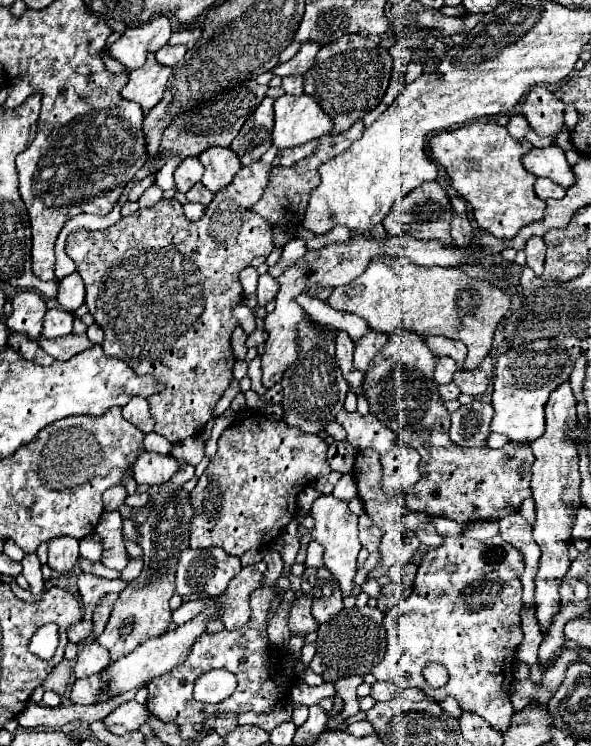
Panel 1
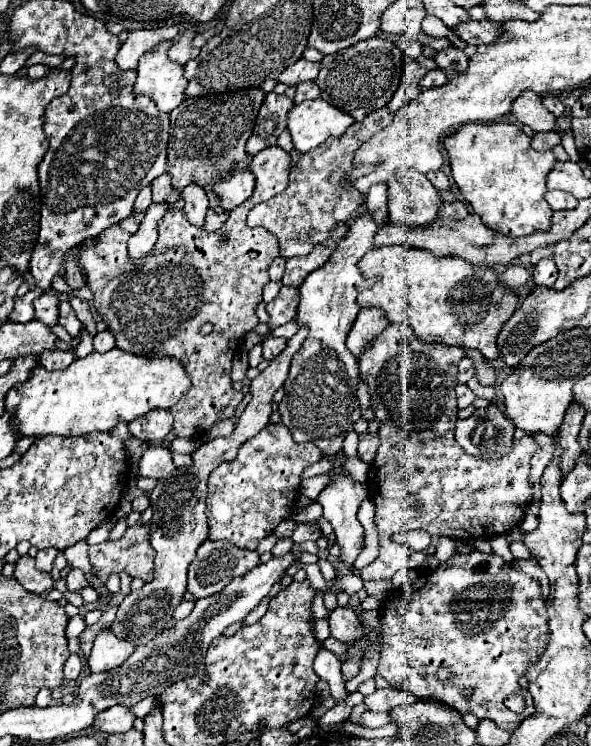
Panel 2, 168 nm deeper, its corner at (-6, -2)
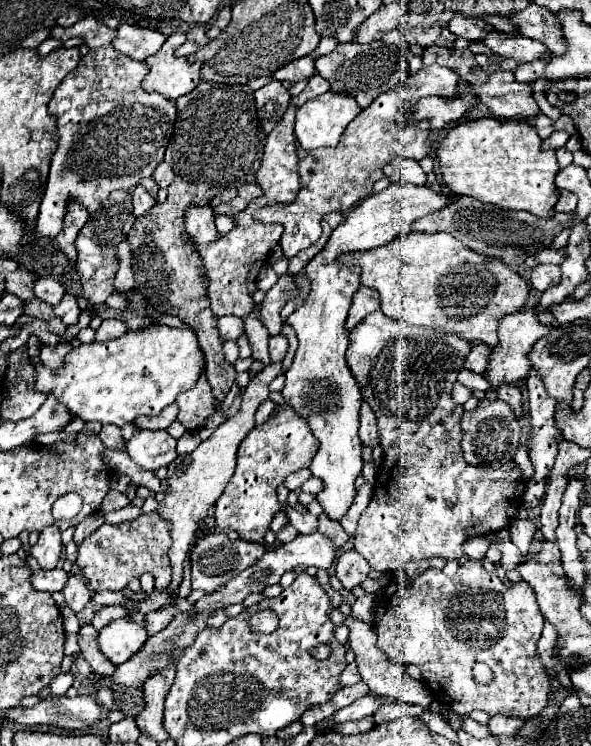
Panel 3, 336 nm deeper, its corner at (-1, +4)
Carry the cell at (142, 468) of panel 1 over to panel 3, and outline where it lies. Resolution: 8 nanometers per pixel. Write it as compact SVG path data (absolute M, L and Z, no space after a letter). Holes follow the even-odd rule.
M138 430L126 444L130 458L144 470L156 470L176 460L176 440L168 432Z

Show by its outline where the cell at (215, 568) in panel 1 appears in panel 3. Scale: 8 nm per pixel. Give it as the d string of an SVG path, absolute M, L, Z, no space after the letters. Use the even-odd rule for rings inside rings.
M202 534L190 552L192 588L202 592L214 592L218 586L222 586L222 582L228 582L246 566L252 566L264 552L266 552L264 544L258 544L258 542L230 540L226 534Z

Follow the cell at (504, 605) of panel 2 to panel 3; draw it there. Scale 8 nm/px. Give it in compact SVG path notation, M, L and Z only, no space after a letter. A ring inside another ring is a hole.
M468 560L458 568L454 578L442 576L442 580L438 580L438 572L426 574L424 578L422 572L416 580L398 585L397 590L395 582L391 582L380 594L380 602L375 611L374 627L380 652L390 658L390 662L418 666L422 672L422 682L430 690L430 694L456 714L470 714L472 710L482 710L490 716L504 714L532 718L542 710L542 706L546 706L550 682L536 654L536 644L542 636L544 618L538 610L534 590L528 582L516 582L508 588L492 572L480 576L478 560ZM476 662L484 662L492 668L492 684L480 686L474 682L472 666Z

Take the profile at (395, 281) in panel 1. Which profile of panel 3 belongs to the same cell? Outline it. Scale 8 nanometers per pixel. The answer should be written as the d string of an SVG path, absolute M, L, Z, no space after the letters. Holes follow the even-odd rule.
M446 232L402 234L386 246L362 254L342 254L340 262L362 268L362 286L378 290L386 316L404 320L410 326L440 328L462 340L482 342L492 348L498 344L496 328L500 318L524 306L530 292L526 280L502 260L468 250Z

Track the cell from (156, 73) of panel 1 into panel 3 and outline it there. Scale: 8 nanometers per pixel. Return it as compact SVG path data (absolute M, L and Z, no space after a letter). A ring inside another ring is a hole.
M184 34L168 36L162 48L144 60L150 68L142 80L142 88L146 92L158 92L168 100L176 100L198 86L200 64L190 64L186 58L174 56L174 50L184 40Z

